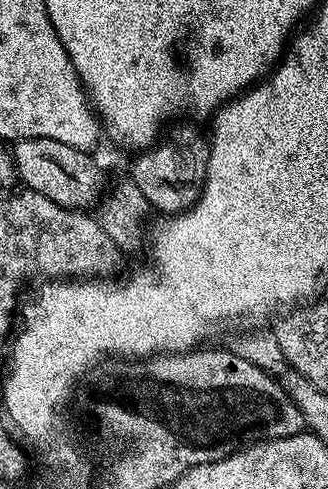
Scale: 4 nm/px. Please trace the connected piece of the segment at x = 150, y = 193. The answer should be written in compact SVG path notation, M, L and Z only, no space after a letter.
M182 124L171 125L169 129L165 131L164 137L161 140L155 142L149 150L141 151L141 153L135 157L138 159L131 164L130 174L128 174L129 181L134 182L136 188L140 188L147 207L154 209L155 206L160 212L159 215L162 216L173 216L190 210L197 204L198 198L202 194L202 186L206 183L206 160L210 156L207 139L204 137L204 134L202 138L201 132L194 126L178 125Z

